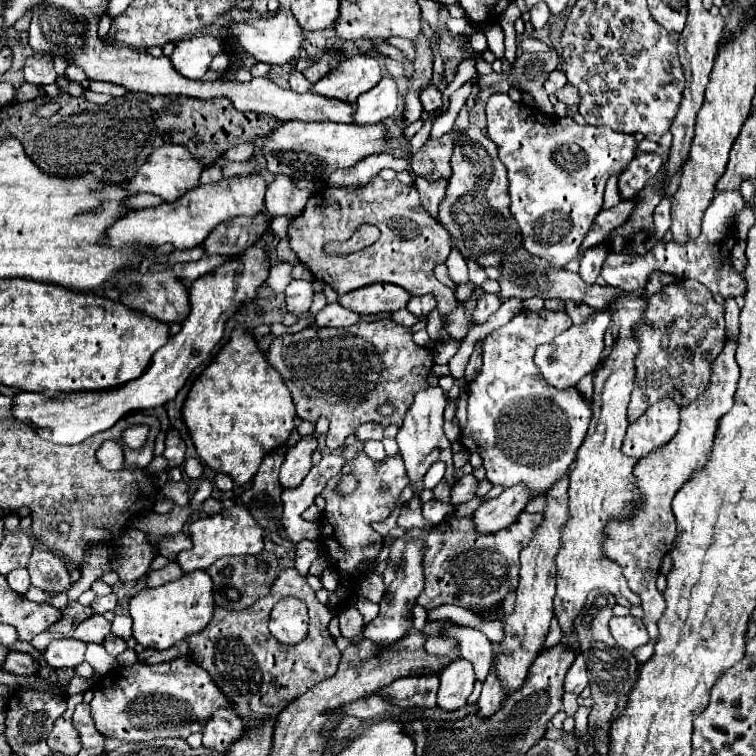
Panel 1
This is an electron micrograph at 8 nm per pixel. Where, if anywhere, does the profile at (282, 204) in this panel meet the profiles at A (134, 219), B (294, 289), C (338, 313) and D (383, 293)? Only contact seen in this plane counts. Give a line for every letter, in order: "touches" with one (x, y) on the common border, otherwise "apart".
A: touches (264, 197)
B: apart
C: apart
D: apart

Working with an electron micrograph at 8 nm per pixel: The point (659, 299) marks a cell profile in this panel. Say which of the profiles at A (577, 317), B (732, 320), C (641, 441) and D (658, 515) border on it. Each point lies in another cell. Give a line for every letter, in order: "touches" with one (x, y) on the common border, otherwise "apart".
A: apart
B: touches (725, 322)
C: touches (654, 403)
D: touches (708, 379)

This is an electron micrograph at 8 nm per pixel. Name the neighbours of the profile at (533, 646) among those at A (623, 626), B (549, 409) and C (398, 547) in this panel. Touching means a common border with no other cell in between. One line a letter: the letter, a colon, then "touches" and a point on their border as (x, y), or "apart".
A: apart
B: touches (554, 483)
C: touches (523, 548)

